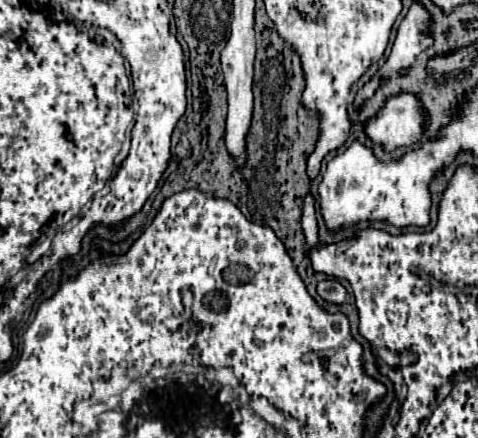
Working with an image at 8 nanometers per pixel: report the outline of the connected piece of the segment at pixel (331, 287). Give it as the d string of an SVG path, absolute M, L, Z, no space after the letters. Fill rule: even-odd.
M322 280L322 282L318 282L316 290L318 290L318 294L320 294L326 302L342 304L342 302L346 301L346 288L344 288L338 280Z

